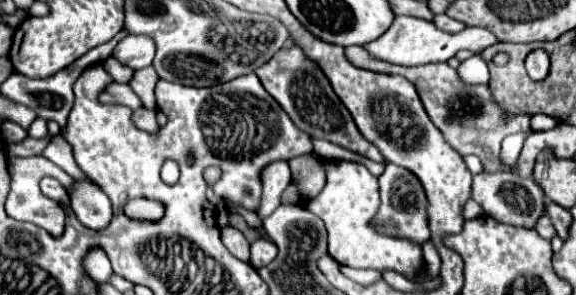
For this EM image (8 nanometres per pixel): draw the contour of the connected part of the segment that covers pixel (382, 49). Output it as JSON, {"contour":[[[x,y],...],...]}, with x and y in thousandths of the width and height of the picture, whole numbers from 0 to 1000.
{"contour":[[[689,54],[665,122],[634,149],[630,163],[644,190],[668,203],[668,210],[679,210],[679,217],[731,224],[731,217],[752,217],[752,210],[776,210],[797,169],[818,169],[821,183],[832,183],[839,163],[852,156],[859,142],[863,142],[859,115],[852,115],[849,102],[839,102],[839,95],[807,95],[793,115],[780,115],[780,108],[766,108],[762,95],[755,95],[741,68],[717,61],[717,54]]]}

